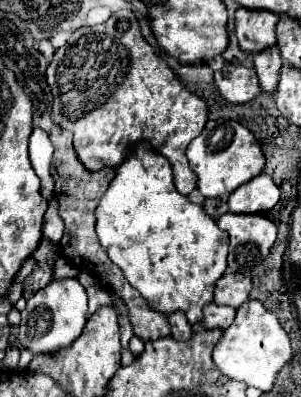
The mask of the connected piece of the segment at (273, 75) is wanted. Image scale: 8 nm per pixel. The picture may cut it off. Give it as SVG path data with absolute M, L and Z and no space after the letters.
M267 47L261 53L253 55L253 63L255 63L255 71L261 83L261 89L265 93L273 93L277 89L279 83L279 71L283 67L283 59L279 55L279 47Z

